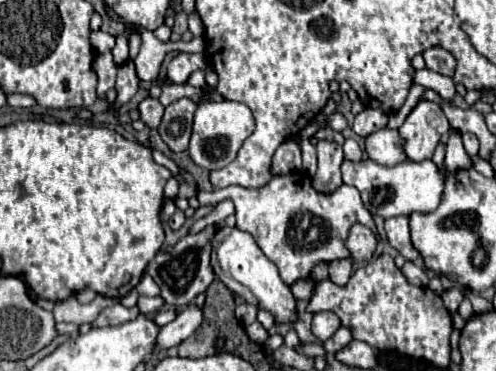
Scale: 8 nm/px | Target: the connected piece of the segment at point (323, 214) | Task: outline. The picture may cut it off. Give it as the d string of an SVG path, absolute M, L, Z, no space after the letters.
M301 173L277 175L269 185L261 189L231 185L221 191L201 191L197 199L201 205L207 205L207 201L231 199L235 203L237 228L253 235L267 259L277 265L279 275L287 285L293 285L299 279L307 279L317 261L331 263L333 259L349 257L345 239L353 223L367 225L375 233L377 240L381 239L373 217L363 207L359 191L355 187L341 185L335 193L321 195L313 189L309 177L301 177Z

